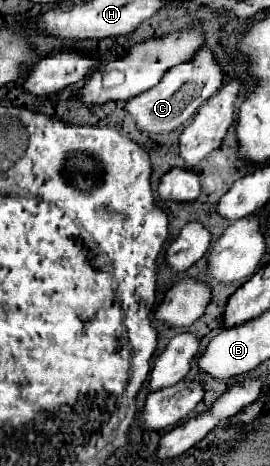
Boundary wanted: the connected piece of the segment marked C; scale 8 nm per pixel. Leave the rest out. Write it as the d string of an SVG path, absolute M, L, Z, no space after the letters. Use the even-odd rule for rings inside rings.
M202 48L194 54L192 60L170 68L154 88L128 100L124 110L130 116L134 116L140 132L170 134L176 128L184 126L196 114L196 110L220 88L220 84L222 84L222 68L218 66L212 52Z

